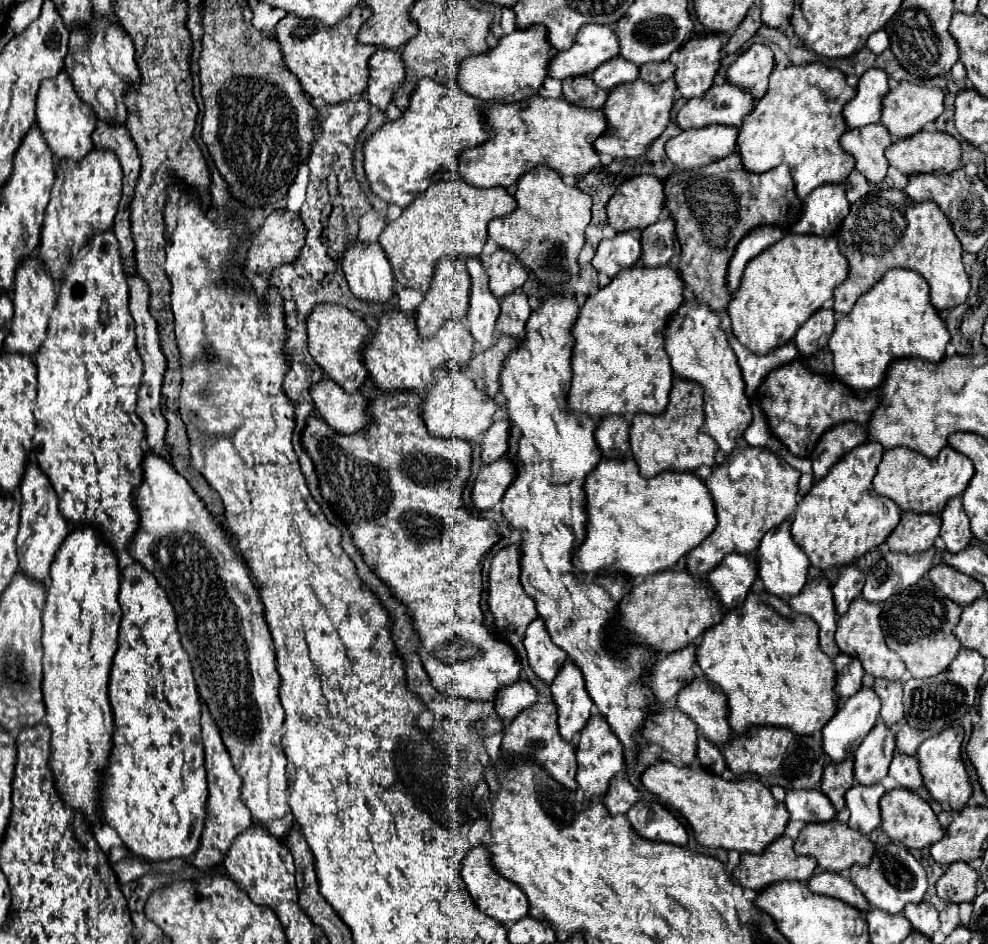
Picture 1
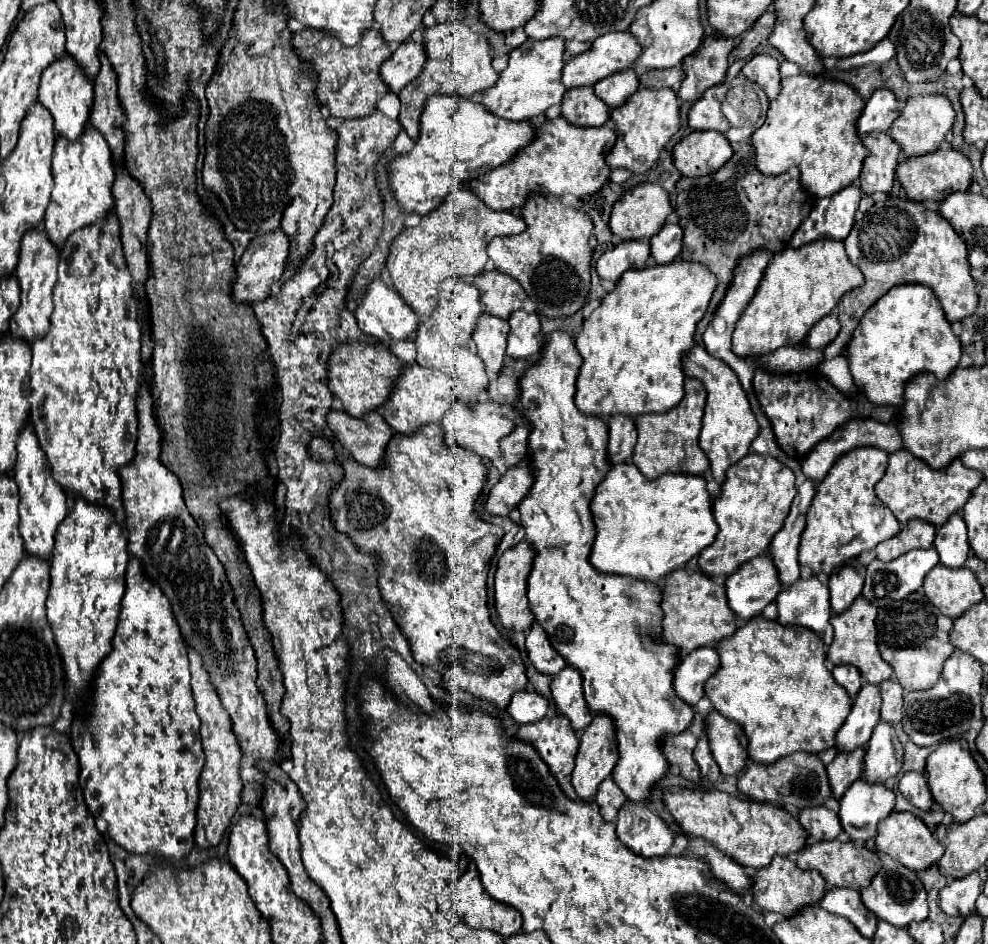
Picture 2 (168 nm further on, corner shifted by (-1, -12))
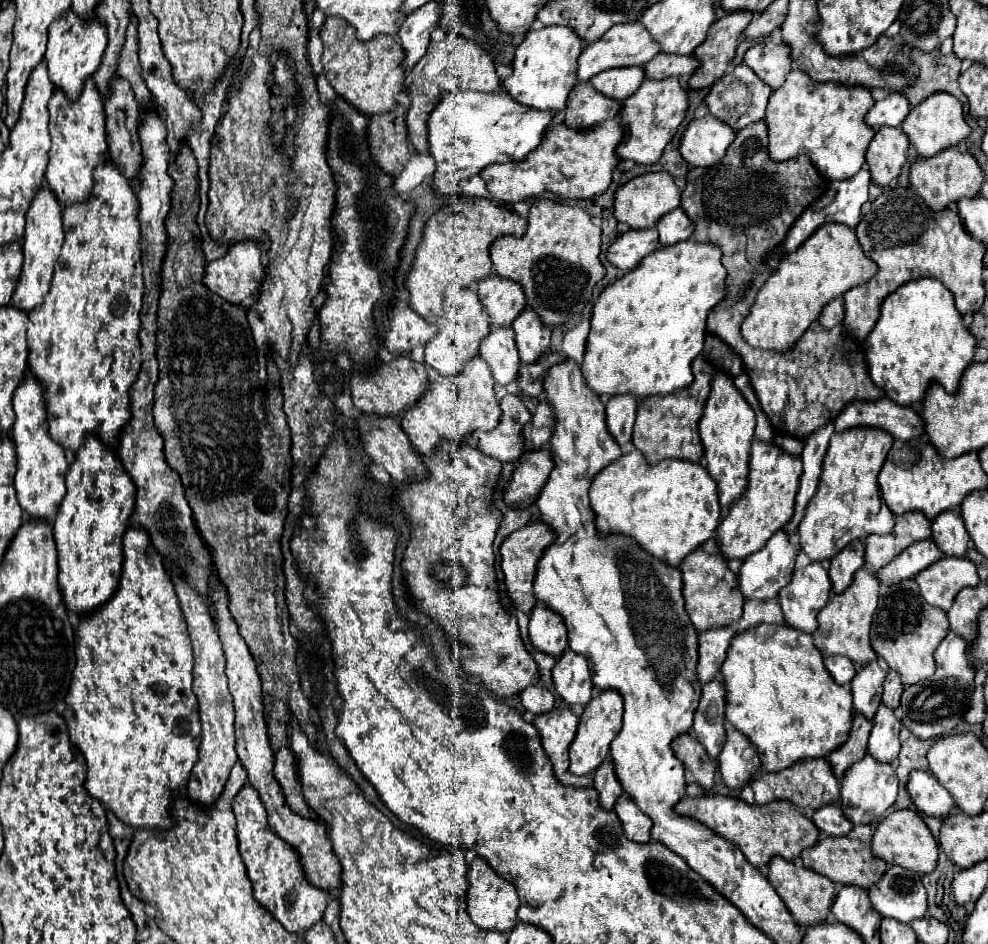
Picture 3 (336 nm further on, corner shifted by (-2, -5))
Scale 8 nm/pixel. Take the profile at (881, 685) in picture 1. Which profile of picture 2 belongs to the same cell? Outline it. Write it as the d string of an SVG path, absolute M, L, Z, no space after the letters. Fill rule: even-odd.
M923 590L909 594L905 600L893 602L887 608L879 610L877 614L877 646L881 658L893 668L895 680L881 682L881 720L889 724L897 724L901 720L903 708L903 688L911 690L925 690L931 688L941 676L941 664L953 652L949 642L949 630L953 628L953 620L943 616L933 604L927 600ZM903 686L903 688L901 688Z

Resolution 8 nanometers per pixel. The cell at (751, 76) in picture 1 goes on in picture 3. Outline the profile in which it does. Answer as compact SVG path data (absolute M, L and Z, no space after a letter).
M766 39L746 51L744 63L762 81L766 81L766 85L778 89L790 71L790 53L784 43L774 43L772 39Z

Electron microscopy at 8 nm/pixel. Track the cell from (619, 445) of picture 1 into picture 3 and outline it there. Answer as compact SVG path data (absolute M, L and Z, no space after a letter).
M682 241L672 247L656 249L652 255L644 257L636 269L628 271L624 277L620 277L600 293L592 309L582 375L586 379L586 385L596 395L610 397L606 405L606 425L620 447L632 439L632 425L636 421L636 399L670 395L678 389L688 387L694 381L690 363L704 347L706 315L724 297L724 279L726 269L722 265L720 247L716 249L708 243Z

